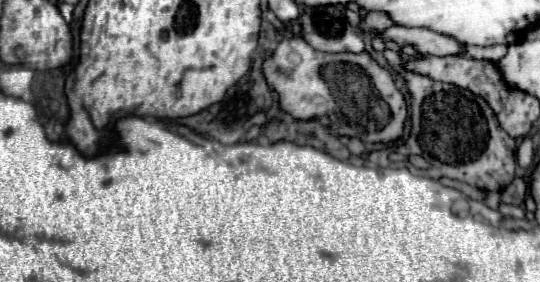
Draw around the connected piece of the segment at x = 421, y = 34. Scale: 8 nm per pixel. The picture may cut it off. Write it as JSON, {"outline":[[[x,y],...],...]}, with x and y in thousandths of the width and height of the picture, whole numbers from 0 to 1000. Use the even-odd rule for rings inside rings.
{"outline":[[[726,89],[700,124],[707,145],[733,145],[737,160],[763,160],[781,195],[848,195],[856,167],[844,138],[815,124],[796,103],[763,103]]]}

